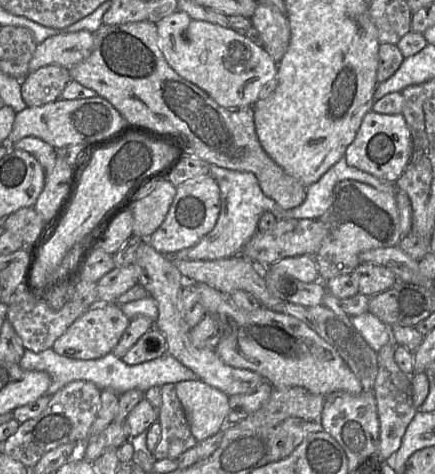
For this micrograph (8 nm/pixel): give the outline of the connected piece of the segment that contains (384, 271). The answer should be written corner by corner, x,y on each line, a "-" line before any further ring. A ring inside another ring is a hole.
361,263
351,275
357,279
359,292
369,297
390,289
398,282
389,268
375,263

